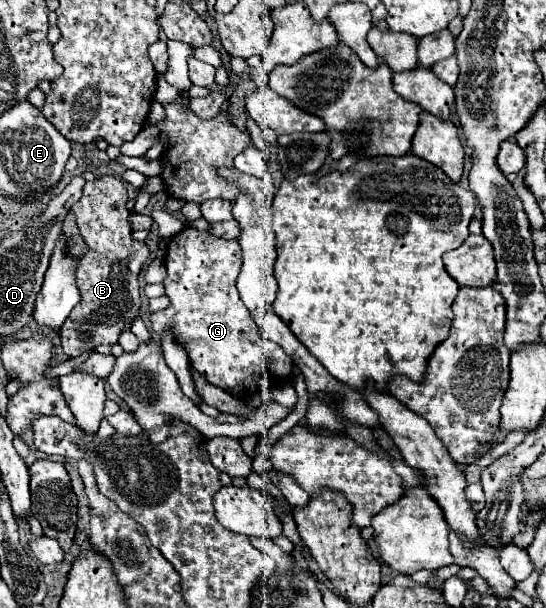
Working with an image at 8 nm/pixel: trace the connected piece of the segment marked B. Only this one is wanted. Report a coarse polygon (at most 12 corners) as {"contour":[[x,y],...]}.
{"contour":[[99,176],[71,208],[87,244],[81,302],[61,326],[77,358],[139,316],[149,256],[125,182]]}

